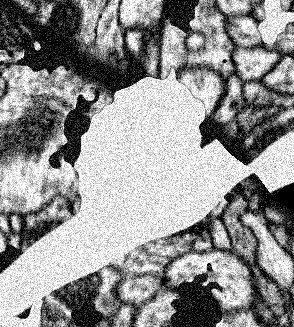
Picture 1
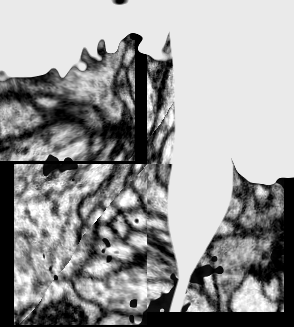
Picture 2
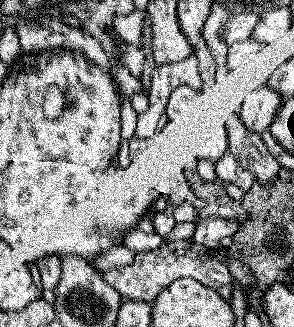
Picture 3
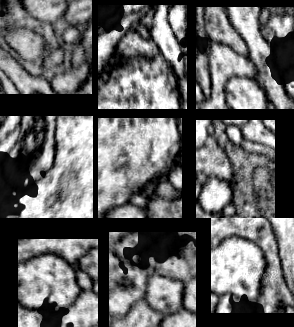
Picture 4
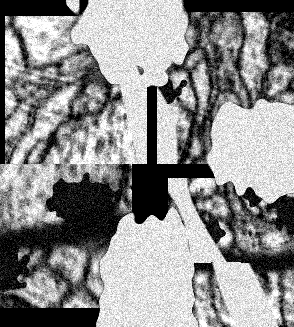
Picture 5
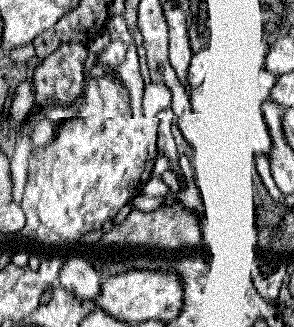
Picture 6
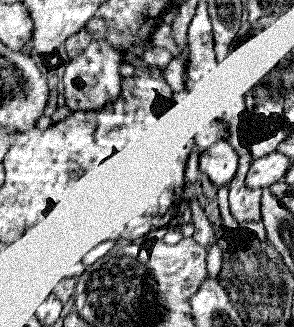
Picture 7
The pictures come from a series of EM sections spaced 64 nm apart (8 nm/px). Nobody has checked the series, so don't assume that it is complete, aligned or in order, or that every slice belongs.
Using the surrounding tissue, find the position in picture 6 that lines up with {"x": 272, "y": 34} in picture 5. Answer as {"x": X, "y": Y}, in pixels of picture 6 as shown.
{"x": 195, "y": 20}

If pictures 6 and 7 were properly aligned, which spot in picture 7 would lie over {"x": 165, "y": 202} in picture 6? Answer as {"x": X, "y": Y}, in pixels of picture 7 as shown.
{"x": 182, "y": 243}

